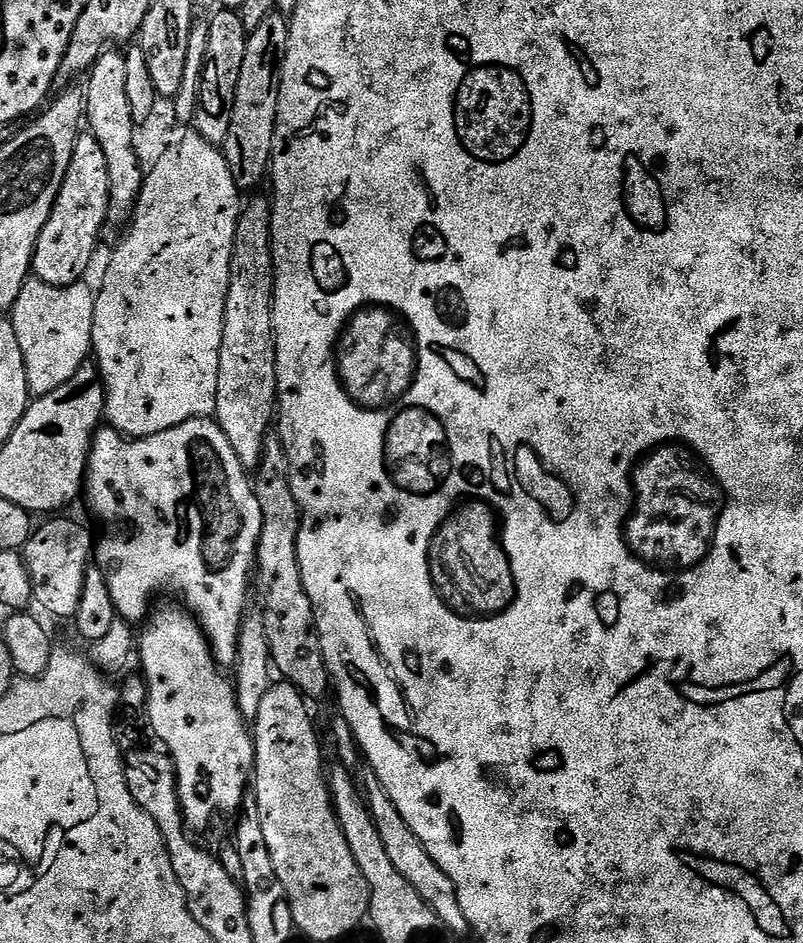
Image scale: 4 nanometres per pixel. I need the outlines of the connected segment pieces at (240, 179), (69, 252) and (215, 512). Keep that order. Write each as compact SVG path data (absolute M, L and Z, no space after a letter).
M271 14L253 32L246 42L246 58L242 58L242 74L238 74L238 90L234 94L234 118L230 118L230 134L222 151L234 174L234 182L242 190L265 183L272 163L272 143L276 129L280 63L286 54L288 20L280 14Z
M81 134L76 138L74 158L70 158L70 166L50 210L50 218L46 218L42 234L38 234L31 275L55 288L81 283L96 256L100 231L104 224L109 223L109 202L110 170L106 170L106 154L102 154L102 146L98 146L92 135Z
M207 416L194 418L170 430L162 430L158 434L150 434L146 438L137 440L115 432L111 426L97 428L95 436L92 437L92 448L88 451L88 468L84 471L82 496L83 499L88 499L88 508L100 519L100 528L104 531L94 544L94 564L102 570L106 578L106 586L110 586L110 598L114 598L117 617L121 621L129 620L132 624L137 623L136 625L147 621L150 609L153 607L152 595L162 591L163 588L169 588L170 591L177 592L184 599L183 607L191 612L200 623L200 629L204 631L204 637L208 639L216 663L221 666L235 665L238 654L238 634L246 615L246 609L249 607L247 606L248 588L250 592L256 567L256 547L262 534L262 506L258 506L256 490L249 473L242 466L242 462L238 462L238 454L234 454L234 446L226 442L226 434L222 434L215 419Z

